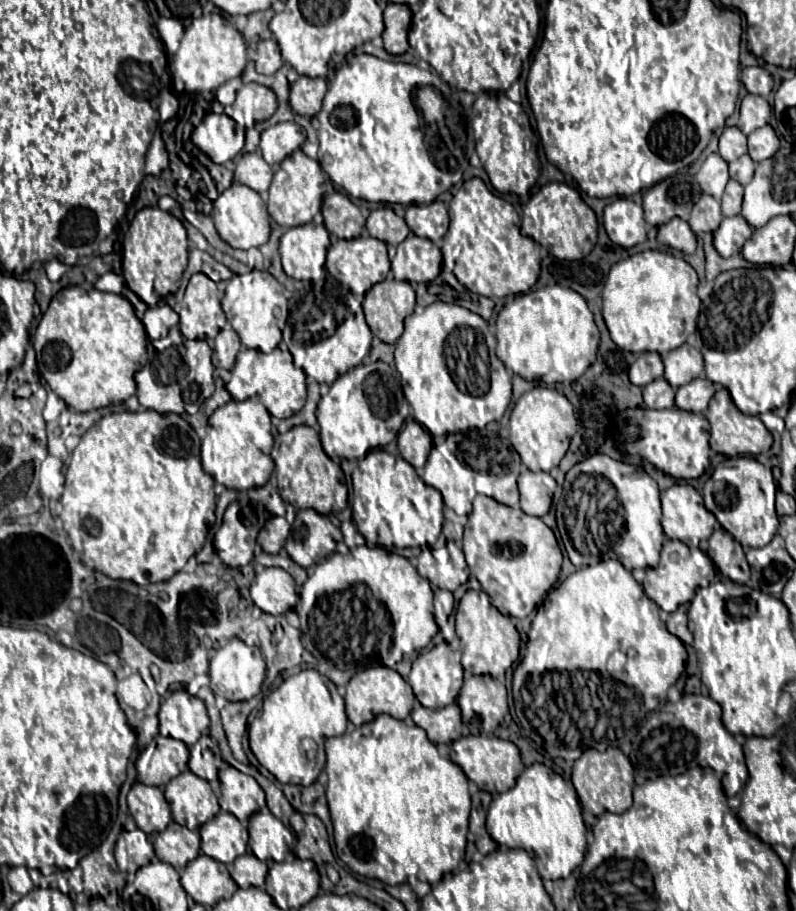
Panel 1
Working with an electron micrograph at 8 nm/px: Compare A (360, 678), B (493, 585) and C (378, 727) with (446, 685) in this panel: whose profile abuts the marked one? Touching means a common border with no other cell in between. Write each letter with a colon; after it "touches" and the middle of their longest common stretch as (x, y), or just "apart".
A: touches (412, 690)
B: apart
C: apart

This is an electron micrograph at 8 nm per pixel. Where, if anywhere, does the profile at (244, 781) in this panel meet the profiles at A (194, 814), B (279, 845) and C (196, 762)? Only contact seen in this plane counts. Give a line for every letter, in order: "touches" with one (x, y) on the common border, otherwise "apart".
A: touches (215, 796)
B: touches (255, 812)
C: touches (218, 772)

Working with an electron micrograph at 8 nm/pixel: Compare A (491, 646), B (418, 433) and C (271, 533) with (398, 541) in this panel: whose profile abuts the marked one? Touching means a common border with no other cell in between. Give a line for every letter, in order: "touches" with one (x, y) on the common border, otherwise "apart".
A: apart
B: touches (409, 463)
C: apart

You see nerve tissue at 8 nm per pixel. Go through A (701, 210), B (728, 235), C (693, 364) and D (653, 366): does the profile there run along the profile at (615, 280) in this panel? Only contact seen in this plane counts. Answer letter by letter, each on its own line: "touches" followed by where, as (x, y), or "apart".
A: apart
B: apart
C: touches (675, 348)
D: touches (650, 351)

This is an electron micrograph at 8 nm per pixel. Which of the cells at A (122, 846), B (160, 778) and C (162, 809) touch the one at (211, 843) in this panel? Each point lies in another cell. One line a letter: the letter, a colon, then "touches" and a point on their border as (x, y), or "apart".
A: apart
B: apart
C: apart

